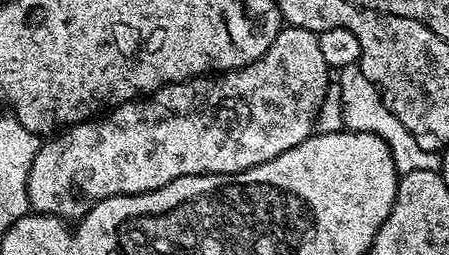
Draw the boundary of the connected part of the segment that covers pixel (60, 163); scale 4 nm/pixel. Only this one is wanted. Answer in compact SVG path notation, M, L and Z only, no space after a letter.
M292 26L282 27L281 33L267 46L267 54L255 62L251 62L242 68L222 71L220 74L210 74L208 76L196 76L193 80L184 80L178 84L164 84L162 88L156 88L136 100L128 100L126 104L119 104L116 108L106 111L104 114L91 119L84 120L82 124L75 124L58 131L56 135L38 147L35 154L35 162L31 162L31 174L27 178L27 198L30 209L34 213L42 216L60 216L62 220L69 222L74 218L80 218L87 211L87 204L77 197L77 192L81 196L86 196L89 202L106 200L112 196L134 196L143 194L151 190L159 190L167 186L167 182L175 182L175 178L180 176L204 176L212 174L215 176L233 176L237 172L242 172L248 168L259 166L263 162L271 162L271 158L279 158L287 150L299 146L308 136L314 135L314 121L317 119L317 111L323 104L324 95L331 83L331 69L329 63L323 58L319 47L317 33L306 28L295 28Z

